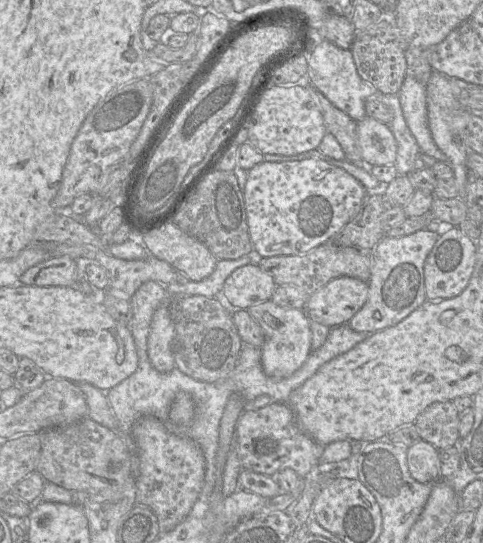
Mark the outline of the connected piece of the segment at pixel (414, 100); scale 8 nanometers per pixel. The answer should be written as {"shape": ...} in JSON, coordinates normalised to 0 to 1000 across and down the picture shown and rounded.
{"shape":[[[845,134],[824,177],[841,228],[872,280],[909,298],[928,300],[925,289],[903,269],[888,238],[882,158]]]}

